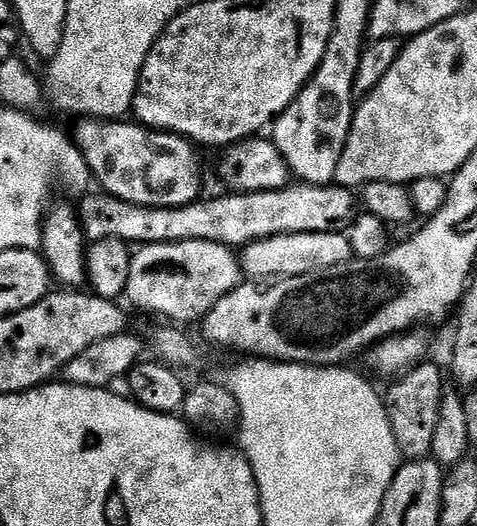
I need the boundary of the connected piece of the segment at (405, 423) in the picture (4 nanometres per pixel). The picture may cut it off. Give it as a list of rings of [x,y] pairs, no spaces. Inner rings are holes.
[[[433,361],[419,363],[417,367],[411,367],[404,372],[391,384],[392,387],[387,392],[383,392],[384,408],[390,417],[390,429],[394,433],[394,441],[398,445],[401,456],[405,460],[423,459],[431,452],[432,442],[434,441],[434,421],[438,421],[438,405],[442,401],[446,384],[444,384],[444,375],[440,372],[440,367]]]

